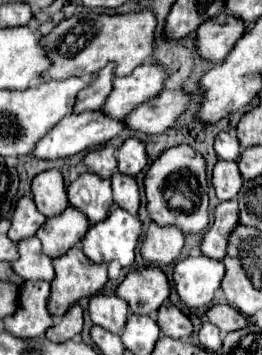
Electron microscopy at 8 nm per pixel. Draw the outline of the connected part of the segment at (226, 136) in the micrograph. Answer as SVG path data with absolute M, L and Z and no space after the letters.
M220 132L214 140L214 150L220 160L238 160L240 144L232 132Z

